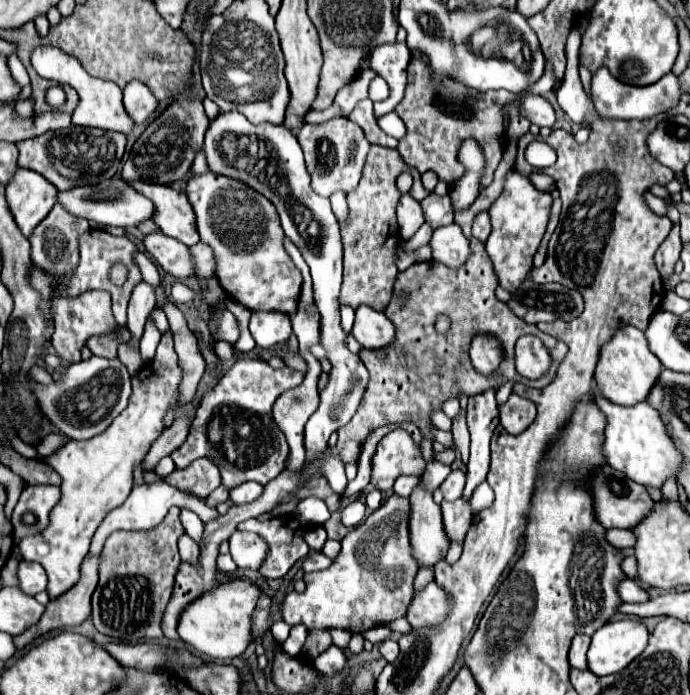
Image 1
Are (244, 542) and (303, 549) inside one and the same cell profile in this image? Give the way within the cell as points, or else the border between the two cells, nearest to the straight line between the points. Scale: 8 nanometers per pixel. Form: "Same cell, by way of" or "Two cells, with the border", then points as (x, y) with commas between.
Two cells, with the border (238, 530), (256, 533), (266, 541), (268, 551), (263, 564), (260, 564), (258, 570)

